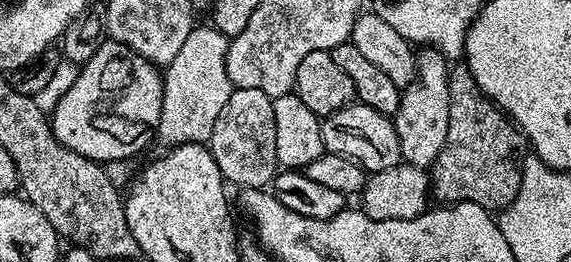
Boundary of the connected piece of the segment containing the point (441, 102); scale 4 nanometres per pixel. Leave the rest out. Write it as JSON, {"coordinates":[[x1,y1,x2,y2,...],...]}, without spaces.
{"coordinates":[[426,46,417,53,416,75,413,84,406,85,402,101,392,119,400,138,400,150,405,163,417,168,429,169,444,150,444,138,448,138,448,106,450,105,450,72,445,56,437,49]]}

